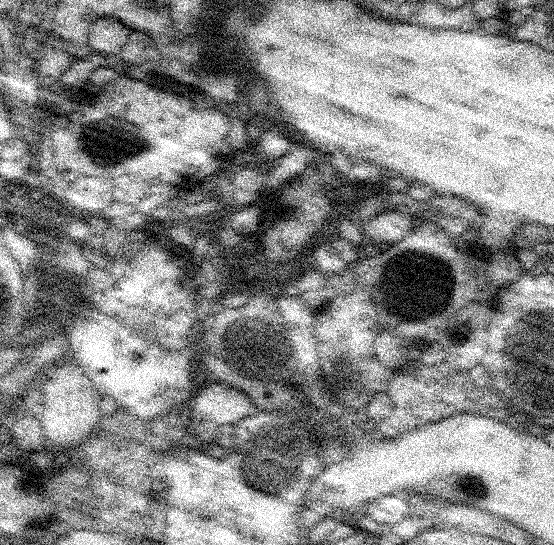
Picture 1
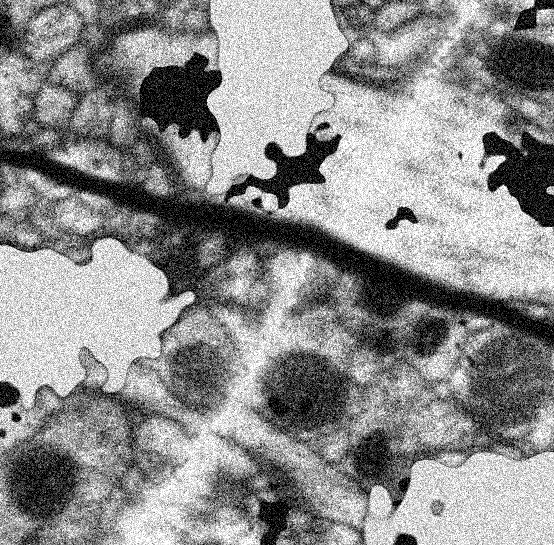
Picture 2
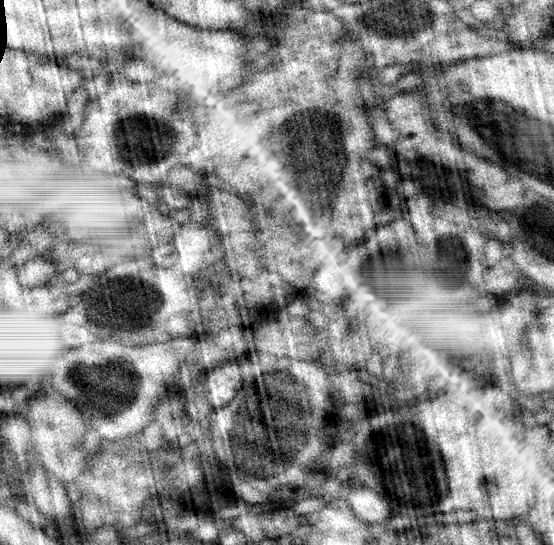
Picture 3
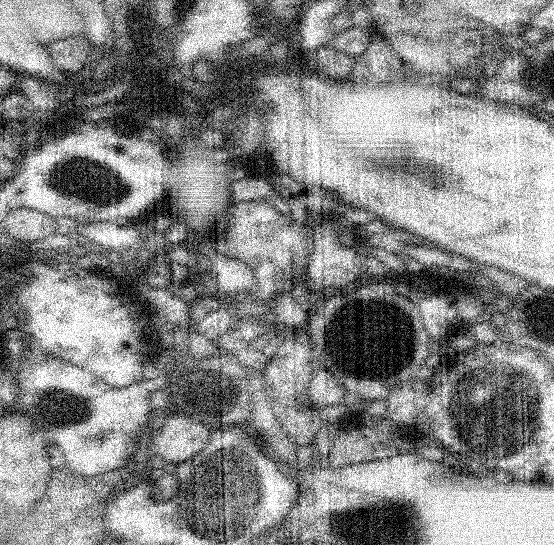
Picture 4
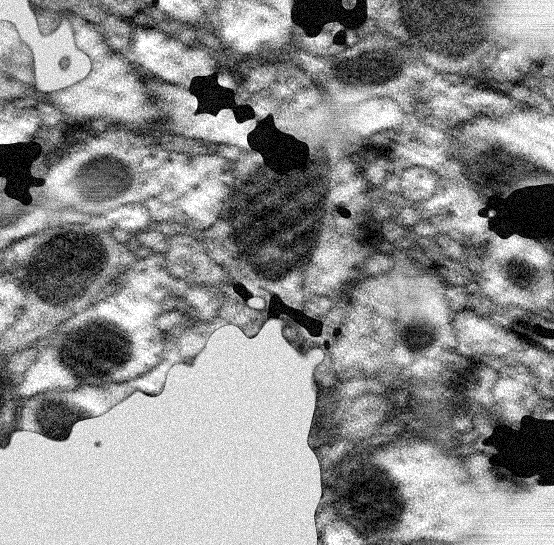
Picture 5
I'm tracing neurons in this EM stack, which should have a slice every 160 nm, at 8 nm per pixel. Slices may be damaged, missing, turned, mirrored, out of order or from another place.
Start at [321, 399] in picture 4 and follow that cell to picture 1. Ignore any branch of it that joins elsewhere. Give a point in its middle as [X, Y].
[391, 350]

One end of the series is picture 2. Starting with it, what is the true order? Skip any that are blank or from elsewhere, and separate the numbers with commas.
2, 1, 4, 3, 5

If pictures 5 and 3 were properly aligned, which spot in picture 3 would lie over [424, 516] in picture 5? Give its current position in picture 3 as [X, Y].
[458, 487]

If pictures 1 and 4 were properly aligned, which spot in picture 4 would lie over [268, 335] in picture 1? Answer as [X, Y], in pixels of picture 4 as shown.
[218, 375]

